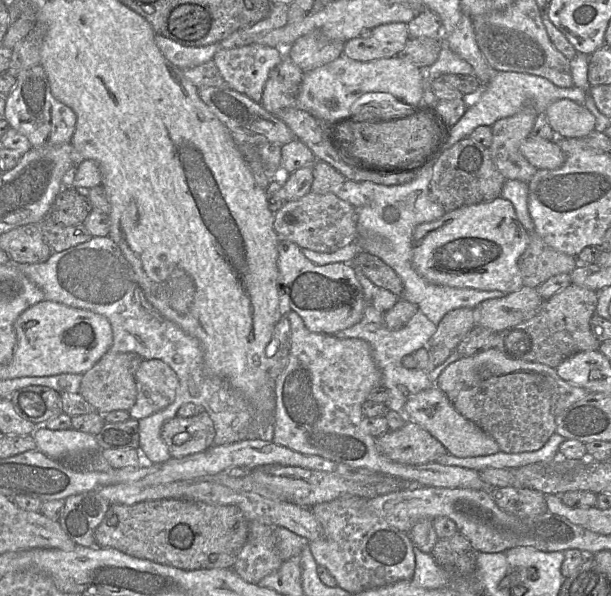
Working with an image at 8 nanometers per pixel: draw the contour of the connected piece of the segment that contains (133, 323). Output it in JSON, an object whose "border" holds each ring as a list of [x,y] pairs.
{"border":[[[108,235],[108,236],[97,236],[97,237],[91,237],[88,241],[83,242],[81,244],[78,244],[74,247],[71,247],[67,250],[64,250],[62,252],[57,252],[57,253],[52,253],[50,258],[42,263],[35,263],[35,264],[30,264],[30,265],[19,265],[21,267],[22,272],[35,284],[37,285],[42,292],[44,293],[45,300],[61,303],[73,308],[79,308],[79,309],[85,309],[85,310],[90,310],[92,312],[95,312],[97,314],[100,314],[104,317],[106,317],[112,327],[112,332],[113,332],[113,343],[110,347],[110,351],[112,352],[118,352],[118,353],[136,353],[139,356],[141,356],[145,360],[151,360],[151,359],[160,359],[166,364],[168,364],[176,373],[178,380],[179,380],[179,386],[176,391],[176,397],[173,401],[172,404],[167,406],[165,409],[156,412],[148,417],[142,418],[138,420],[139,424],[139,435],[140,435],[140,441],[139,441],[139,451],[141,452],[143,456],[143,461],[149,462],[149,463],[162,463],[165,461],[169,461],[172,459],[168,447],[166,443],[163,441],[161,437],[161,428],[163,424],[176,417],[178,414],[179,408],[187,403],[194,403],[202,407],[202,409],[210,415],[210,417],[213,420],[214,427],[215,427],[215,437],[214,437],[214,442],[213,445],[220,446],[220,445],[225,445],[225,444],[231,444],[239,441],[243,441],[246,439],[257,439],[257,438],[251,438],[252,437],[252,425],[253,425],[253,414],[251,412],[250,406],[248,402],[245,400],[243,395],[235,390],[230,383],[217,375],[214,375],[211,373],[206,365],[205,365],[205,360],[204,360],[204,353],[202,346],[200,342],[193,336],[187,334],[185,331],[183,331],[177,324],[174,322],[166,319],[164,316],[162,316],[147,300],[143,289],[141,288],[135,272],[131,266],[131,264],[128,262],[124,254],[122,253],[120,247],[117,245],[117,243]]]}

